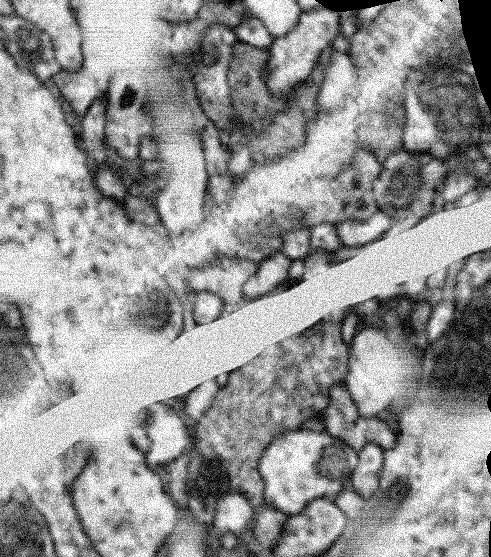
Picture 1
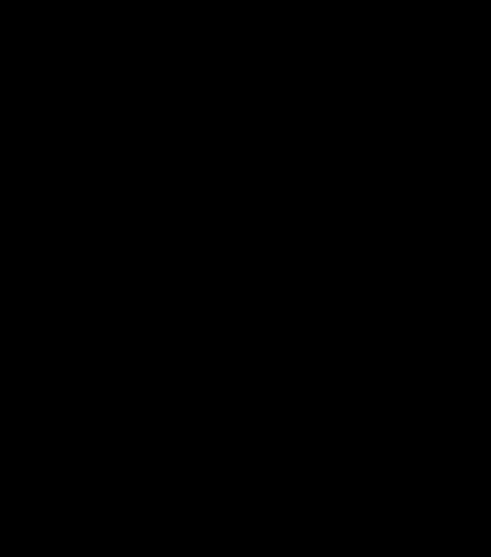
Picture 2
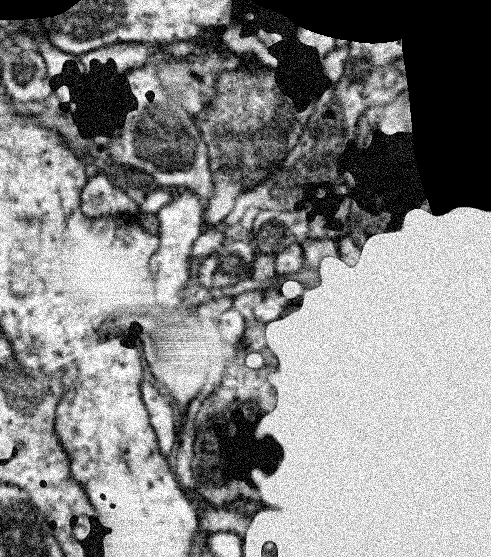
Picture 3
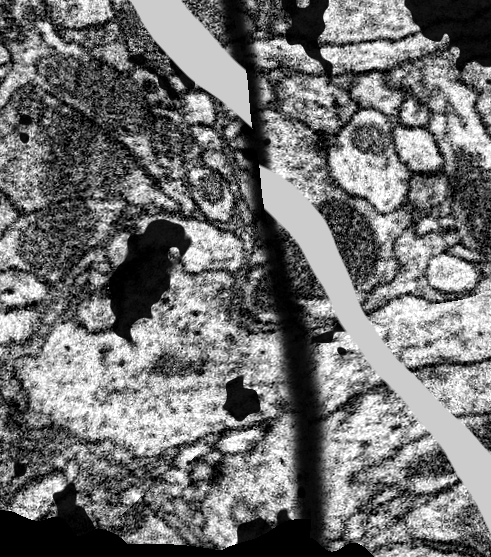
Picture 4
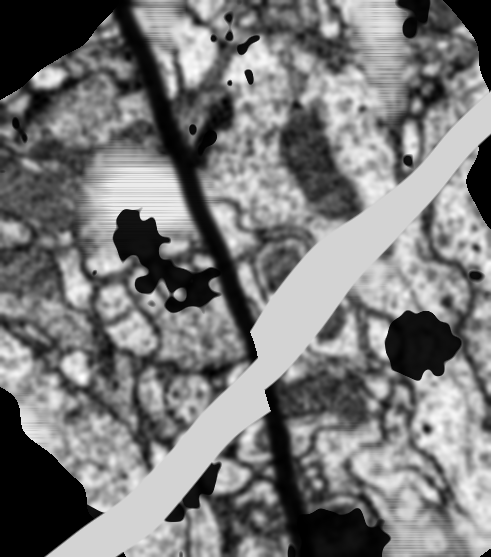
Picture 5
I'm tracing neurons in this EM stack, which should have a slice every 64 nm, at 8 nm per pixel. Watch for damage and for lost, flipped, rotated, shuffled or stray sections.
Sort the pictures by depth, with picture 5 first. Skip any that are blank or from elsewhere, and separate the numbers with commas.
5, 4, 3, 1

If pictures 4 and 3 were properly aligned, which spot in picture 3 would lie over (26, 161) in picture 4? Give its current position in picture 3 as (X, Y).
(237, 108)

